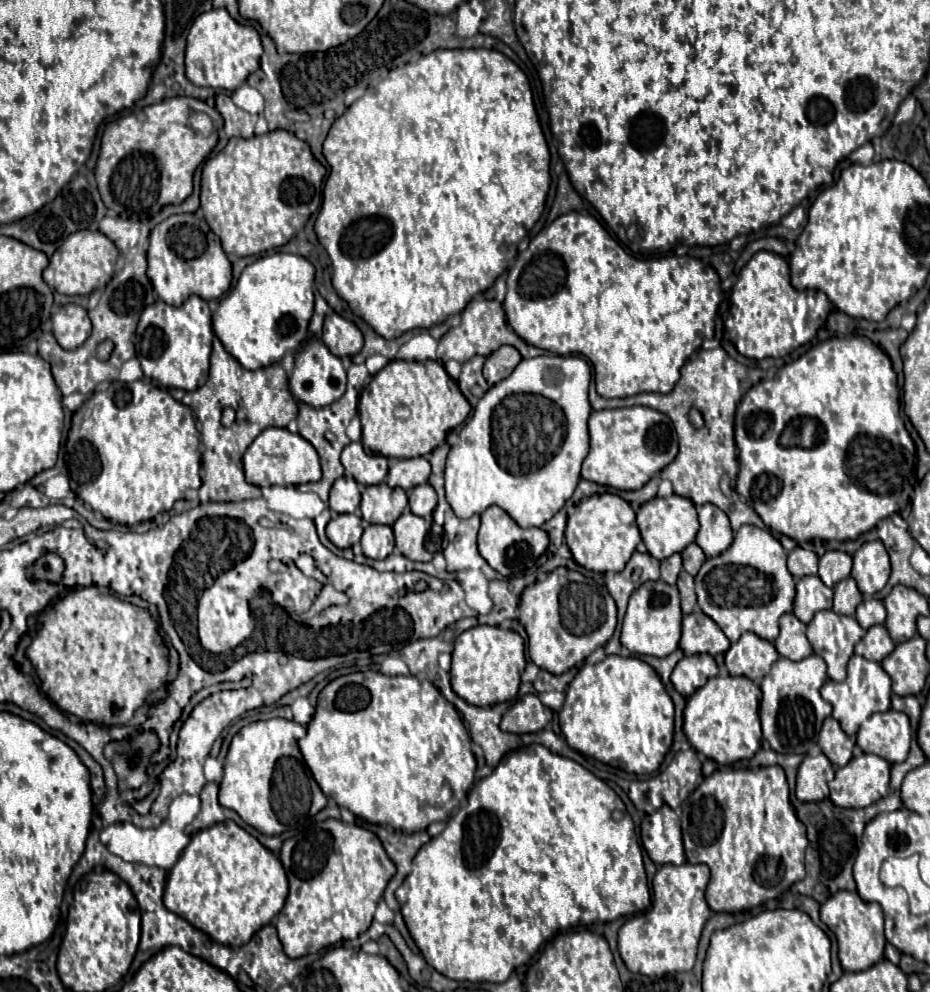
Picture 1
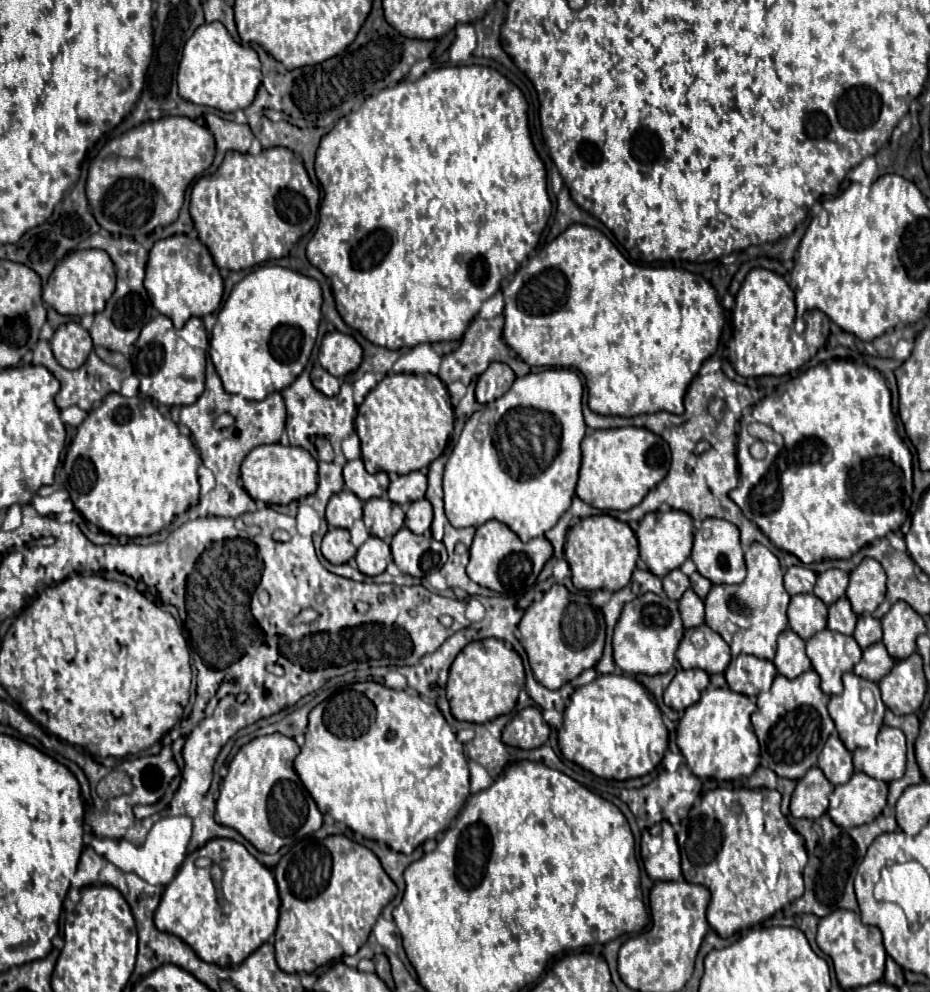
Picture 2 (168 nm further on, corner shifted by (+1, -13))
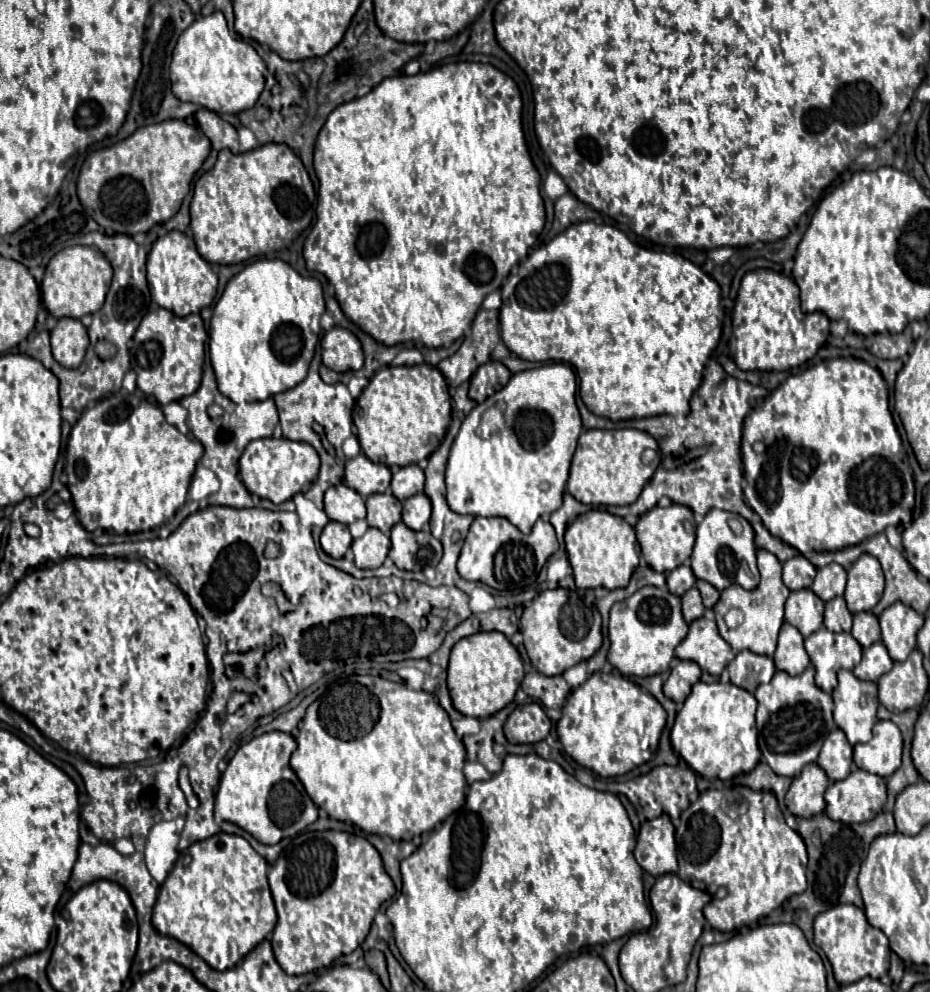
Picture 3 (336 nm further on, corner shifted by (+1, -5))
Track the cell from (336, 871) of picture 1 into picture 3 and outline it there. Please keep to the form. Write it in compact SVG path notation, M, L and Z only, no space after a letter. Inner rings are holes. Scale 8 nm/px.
M346 831L296 835L270 865L268 881L278 916L272 949L288 975L328 967L336 957L352 953L366 939L380 905L396 893L378 851L364 837Z

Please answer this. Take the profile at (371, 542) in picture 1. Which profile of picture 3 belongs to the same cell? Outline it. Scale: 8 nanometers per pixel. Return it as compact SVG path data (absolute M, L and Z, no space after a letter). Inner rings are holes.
M368 527L368 531L352 541L354 563L358 569L376 569L384 563L390 549L390 539L382 531Z

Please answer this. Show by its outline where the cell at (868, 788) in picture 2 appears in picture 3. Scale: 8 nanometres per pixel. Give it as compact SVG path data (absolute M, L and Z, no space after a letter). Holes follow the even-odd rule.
M854 769L844 781L826 789L826 815L840 823L866 823L887 801L886 781L864 769Z

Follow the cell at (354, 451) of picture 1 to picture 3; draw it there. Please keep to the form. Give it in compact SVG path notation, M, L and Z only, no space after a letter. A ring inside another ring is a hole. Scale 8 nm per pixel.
M358 453L354 459L346 461L346 473L344 481L348 487L356 489L362 497L384 493L390 487L392 473L386 465L372 463L364 453Z

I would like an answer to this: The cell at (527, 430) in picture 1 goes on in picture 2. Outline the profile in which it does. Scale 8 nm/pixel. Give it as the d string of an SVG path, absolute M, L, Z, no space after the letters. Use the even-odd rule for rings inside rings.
M546 369L516 377L508 393L474 413L444 468L444 510L452 527L476 527L476 521L498 519L522 541L542 537L568 511L582 463L580 441L586 433L582 417L584 385L572 369Z

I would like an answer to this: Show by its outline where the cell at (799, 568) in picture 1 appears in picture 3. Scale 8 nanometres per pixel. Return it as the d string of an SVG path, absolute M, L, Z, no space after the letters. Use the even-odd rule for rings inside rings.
M796 555L782 565L782 581L790 591L810 587L814 575L816 575L816 567L802 555Z

